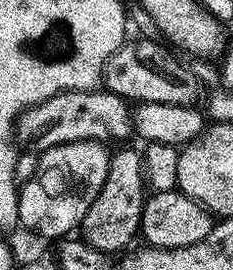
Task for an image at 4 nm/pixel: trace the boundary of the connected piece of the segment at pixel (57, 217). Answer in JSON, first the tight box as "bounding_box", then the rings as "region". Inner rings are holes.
{"bounding_box":[19,139,112,240],"region":[[[85,139],[75,143],[61,143],[41,152],[36,173],[20,189],[19,224],[54,240],[69,236],[73,232],[70,230],[73,227],[75,230],[81,224],[110,175],[112,155],[102,147],[105,146],[101,142]]]}

